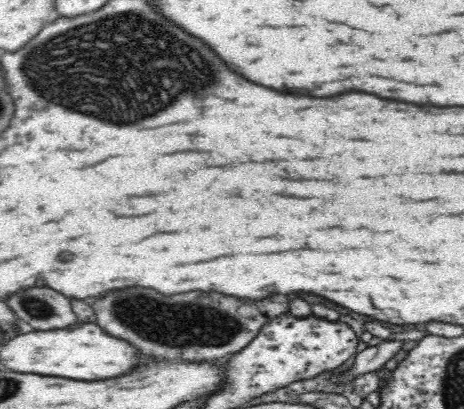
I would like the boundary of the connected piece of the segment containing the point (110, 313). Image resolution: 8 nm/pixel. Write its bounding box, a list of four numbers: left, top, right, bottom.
[92,286,288,360]

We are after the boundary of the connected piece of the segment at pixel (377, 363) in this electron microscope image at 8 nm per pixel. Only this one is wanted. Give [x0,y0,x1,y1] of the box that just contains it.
[348,340,402,378]

